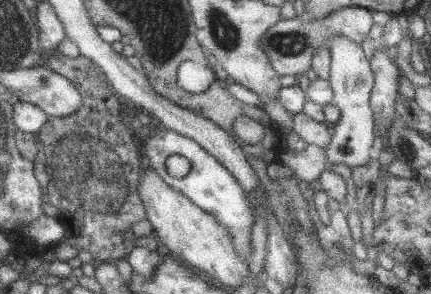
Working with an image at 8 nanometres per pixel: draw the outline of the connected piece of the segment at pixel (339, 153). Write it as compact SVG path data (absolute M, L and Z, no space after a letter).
M340 36L330 37L330 46L331 67L327 81L332 86L334 105L341 110L341 117L338 123L331 126L333 140L327 147L325 156L329 164L343 164L354 169L356 166L365 166L375 155L375 124L370 104L374 73L360 43Z

